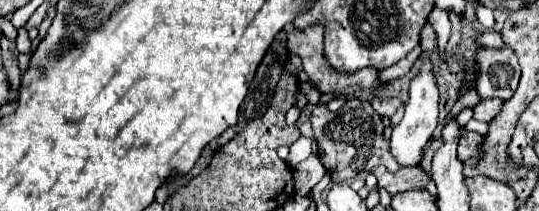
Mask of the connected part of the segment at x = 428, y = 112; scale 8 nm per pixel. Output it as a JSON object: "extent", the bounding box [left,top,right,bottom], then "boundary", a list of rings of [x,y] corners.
{"extent":[390,23,438,167],"boundary":[[[430,23],[424,25],[422,33],[420,33],[420,43],[422,43],[422,55],[424,55],[424,63],[420,67],[420,73],[416,75],[416,79],[412,79],[410,83],[410,99],[406,103],[406,113],[402,117],[402,121],[394,127],[392,131],[392,139],[390,139],[390,149],[392,149],[392,155],[396,157],[396,161],[402,165],[402,167],[414,167],[414,165],[420,165],[422,161],[422,155],[424,155],[424,147],[426,143],[430,141],[436,125],[438,125],[438,87],[436,87],[436,79],[434,79],[434,73],[432,73],[432,61],[430,61],[430,53],[432,49],[436,49],[436,33],[432,29]]]}

